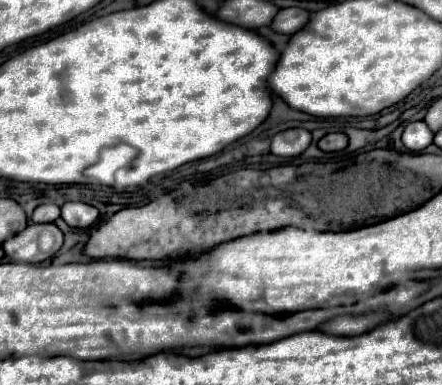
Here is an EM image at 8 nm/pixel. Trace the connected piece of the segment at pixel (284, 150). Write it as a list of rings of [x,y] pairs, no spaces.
[[[287,129],[279,131],[271,139],[271,153],[277,157],[297,157],[311,143],[311,133],[307,129]]]

